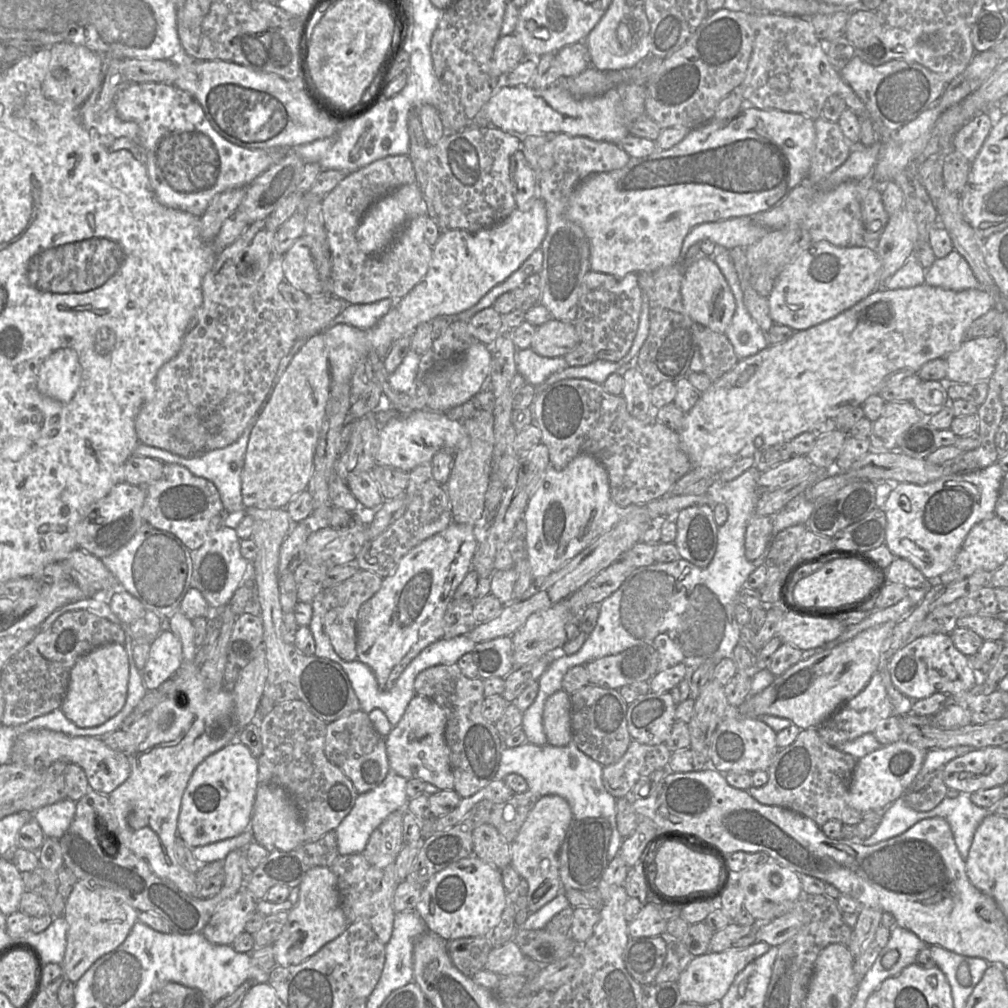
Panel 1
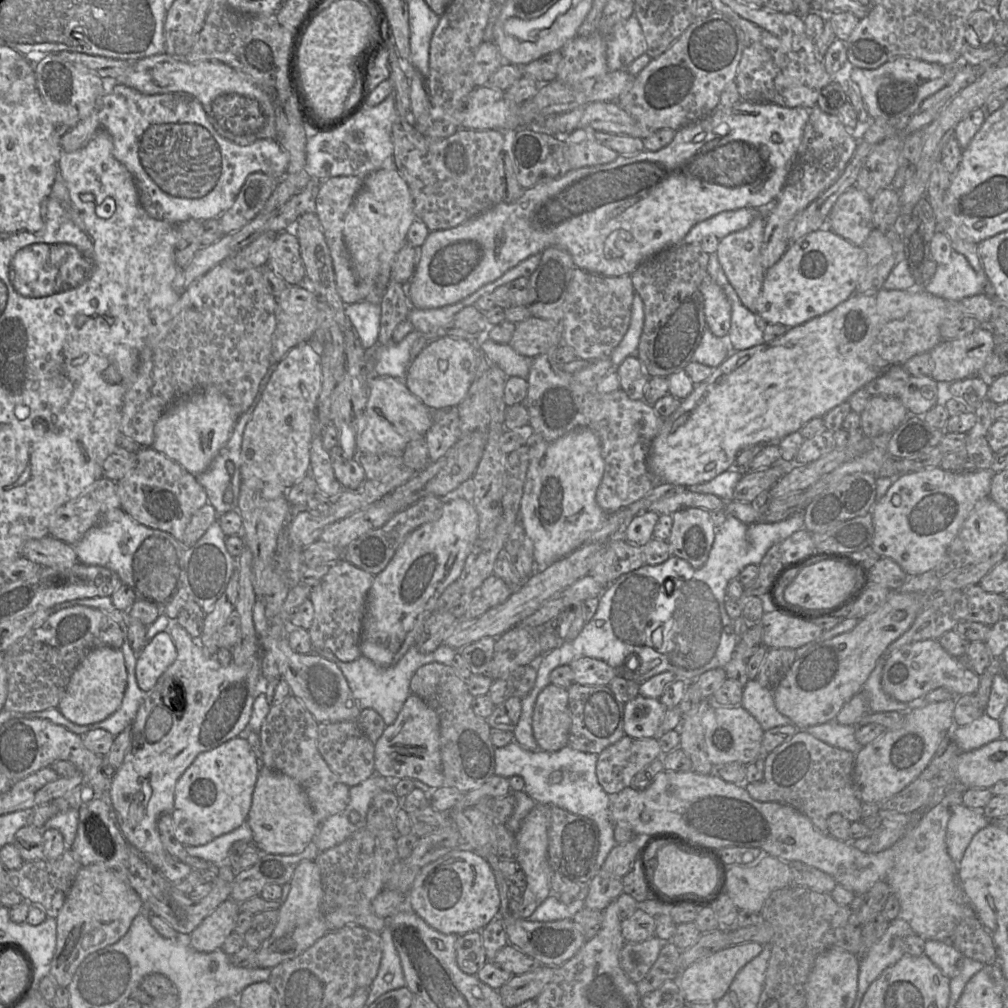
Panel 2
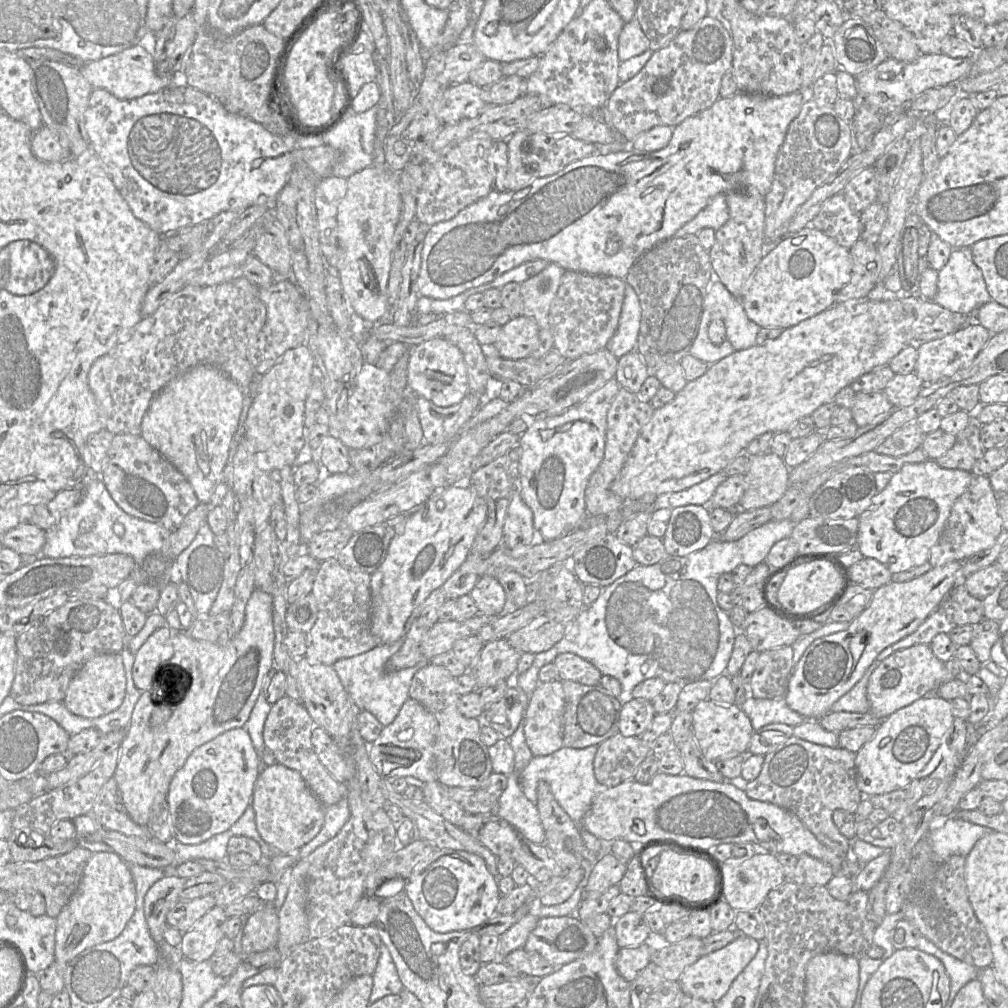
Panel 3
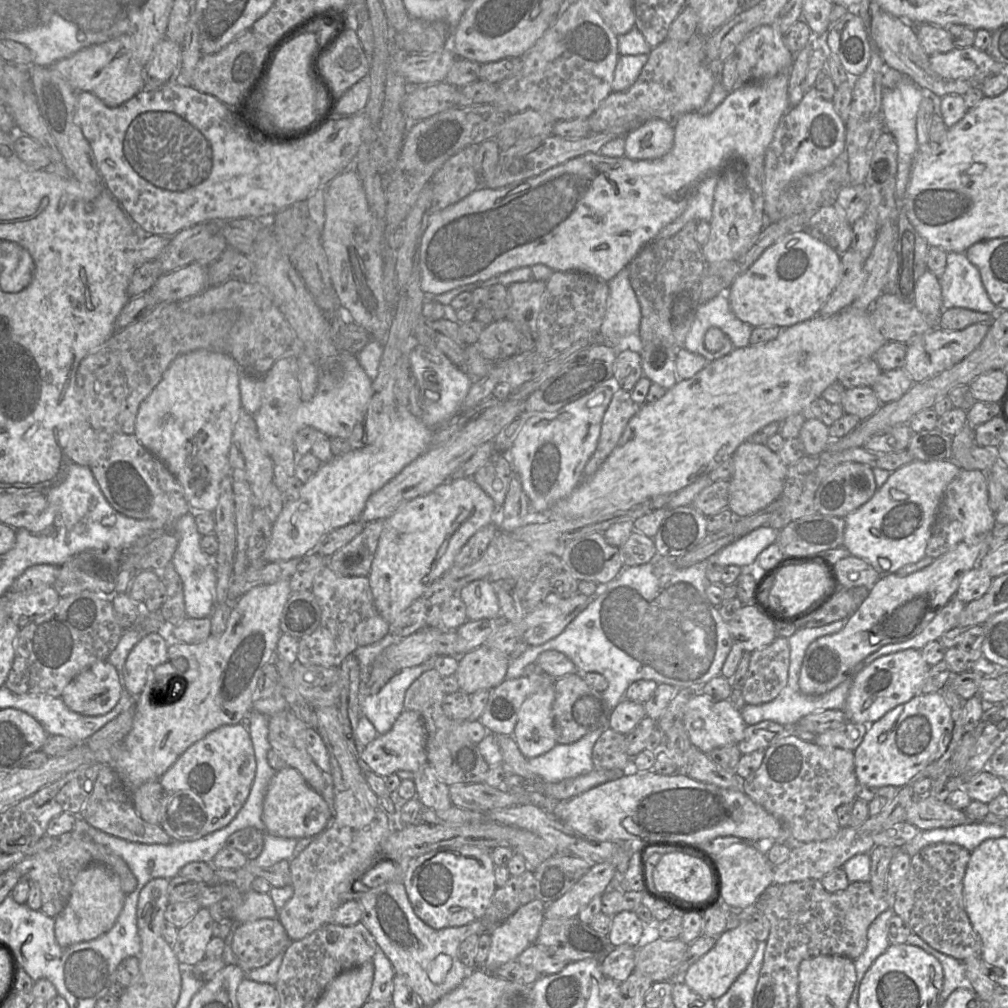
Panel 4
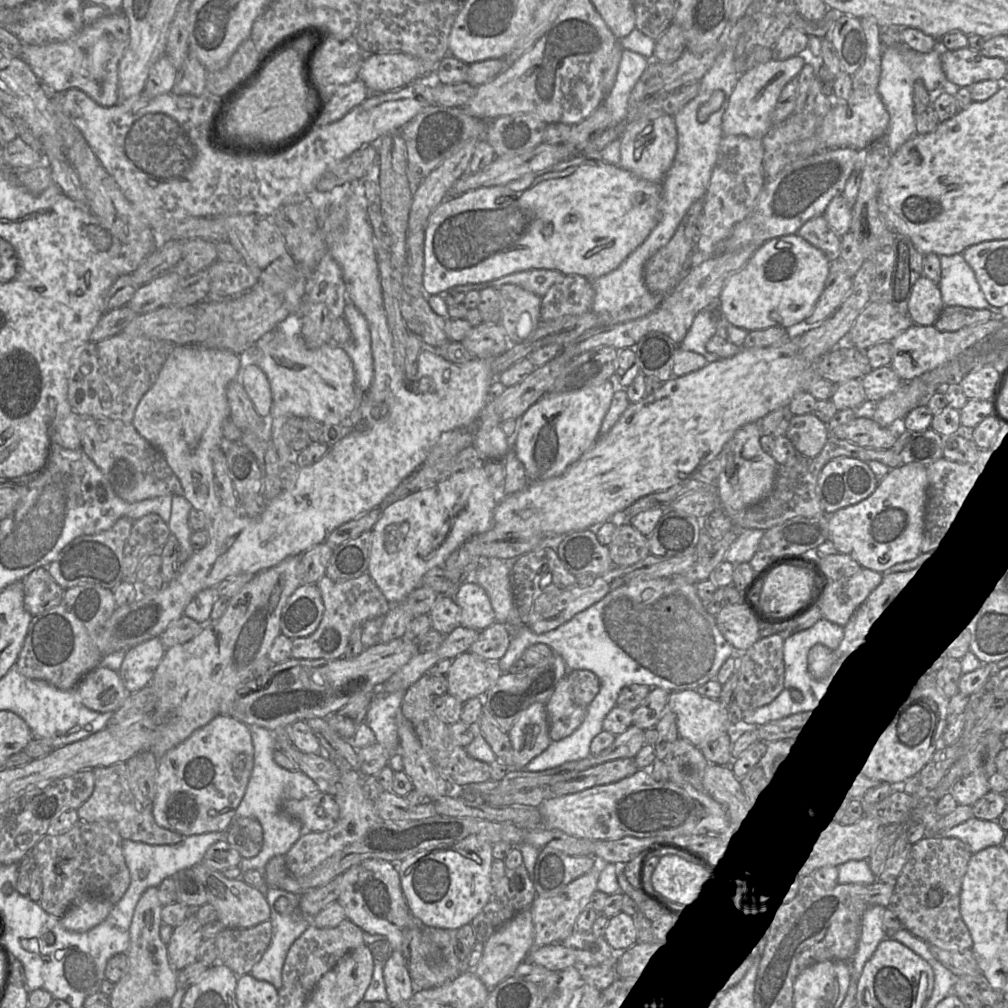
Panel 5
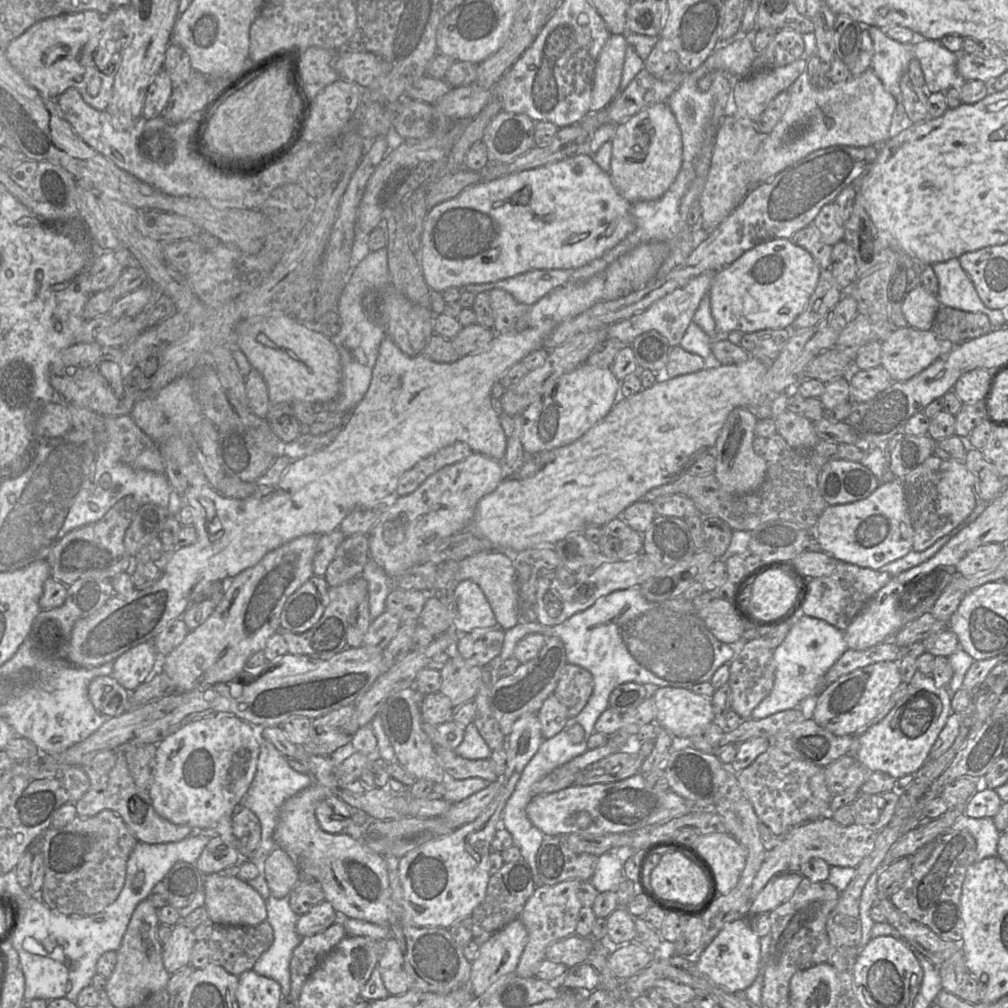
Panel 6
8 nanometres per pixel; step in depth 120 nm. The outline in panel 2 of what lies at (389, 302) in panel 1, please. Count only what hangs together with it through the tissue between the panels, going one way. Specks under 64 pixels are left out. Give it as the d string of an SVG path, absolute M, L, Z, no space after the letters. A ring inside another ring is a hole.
M360 301L347 304L345 312L362 346L370 349L378 343L381 306L379 301Z

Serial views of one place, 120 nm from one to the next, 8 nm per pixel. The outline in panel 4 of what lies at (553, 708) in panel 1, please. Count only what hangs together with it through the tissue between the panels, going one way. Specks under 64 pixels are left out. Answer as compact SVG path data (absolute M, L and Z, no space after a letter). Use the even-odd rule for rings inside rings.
M550 685L528 697L518 714L513 738L526 759L549 752L556 744L553 702L555 687Z

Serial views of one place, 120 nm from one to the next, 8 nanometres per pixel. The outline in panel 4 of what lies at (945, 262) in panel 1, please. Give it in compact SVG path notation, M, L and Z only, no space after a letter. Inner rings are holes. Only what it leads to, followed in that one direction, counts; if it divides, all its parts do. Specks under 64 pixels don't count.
M949 252L947 254L946 269L939 281L942 291L943 309L961 307L995 315L999 311L1006 311L999 310L990 300L983 286L980 271L968 260L965 253Z

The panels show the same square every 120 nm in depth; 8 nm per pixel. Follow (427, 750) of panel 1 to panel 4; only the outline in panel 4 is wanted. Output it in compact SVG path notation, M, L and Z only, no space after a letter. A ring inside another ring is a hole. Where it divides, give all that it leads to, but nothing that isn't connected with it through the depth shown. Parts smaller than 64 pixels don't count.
M404 710L389 732L378 735L364 747L362 758L371 770L381 777L387 777L400 770L416 773L428 764L426 741L427 731L421 715L415 711Z

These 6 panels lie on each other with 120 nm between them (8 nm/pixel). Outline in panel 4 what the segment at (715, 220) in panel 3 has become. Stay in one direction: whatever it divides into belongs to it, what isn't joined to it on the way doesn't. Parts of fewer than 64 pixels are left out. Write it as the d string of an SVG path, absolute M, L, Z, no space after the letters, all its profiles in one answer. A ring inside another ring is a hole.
M721 172L710 174L699 184L685 211L672 223L665 226L653 240L671 238L677 234L689 221L710 222L714 192Z

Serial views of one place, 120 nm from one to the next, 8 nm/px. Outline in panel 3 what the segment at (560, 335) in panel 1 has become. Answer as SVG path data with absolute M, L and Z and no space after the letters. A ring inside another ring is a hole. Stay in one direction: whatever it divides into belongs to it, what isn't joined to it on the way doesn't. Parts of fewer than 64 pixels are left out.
M527 316L512 318L502 326L494 343L499 356L504 359L519 360L530 356L539 344L539 327Z

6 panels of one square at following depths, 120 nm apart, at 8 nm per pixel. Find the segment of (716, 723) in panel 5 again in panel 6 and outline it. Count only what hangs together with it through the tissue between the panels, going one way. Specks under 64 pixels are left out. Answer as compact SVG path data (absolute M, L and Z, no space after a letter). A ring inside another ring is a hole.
M657 687L651 690L656 705L655 723L677 741L689 738L716 721L711 698L685 688Z

